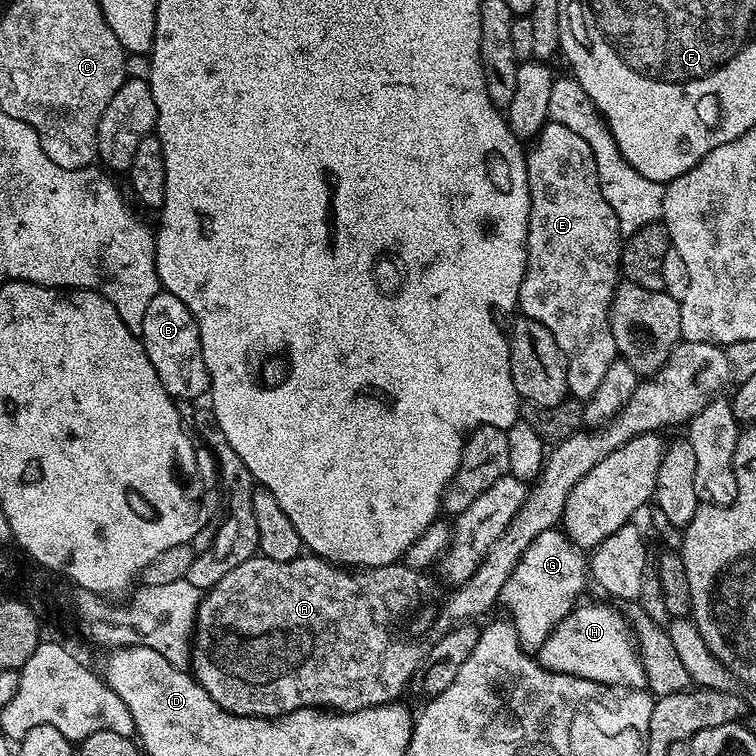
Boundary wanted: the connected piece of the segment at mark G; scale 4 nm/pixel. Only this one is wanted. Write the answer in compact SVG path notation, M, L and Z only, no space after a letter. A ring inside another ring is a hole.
M559 527L538 534L538 538L526 546L522 558L518 558L518 566L514 566L514 572L506 578L506 586L502 586L499 599L502 608L504 604L509 612L505 613L516 627L516 636L525 652L539 653L542 642L550 636L554 626L558 626L558 622L577 607L579 596L584 592L584 583L589 583L589 580L590 564L585 553Z

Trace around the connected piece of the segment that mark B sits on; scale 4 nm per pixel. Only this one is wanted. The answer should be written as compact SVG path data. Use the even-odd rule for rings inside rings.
M161 290L158 295L152 299L150 306L146 306L146 318L142 318L139 337L144 342L144 349L162 382L162 386L168 391L168 395L177 401L192 400L195 396L200 396L209 391L210 381L206 362L202 358L202 342L198 334L196 320L190 314L190 310L178 298L174 298L168 292Z

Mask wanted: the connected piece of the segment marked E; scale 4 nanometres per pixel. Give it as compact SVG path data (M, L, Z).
M549 122L531 141L530 147L526 152L530 194L528 249L518 308L523 315L529 316L534 322L542 322L542 326L554 334L554 342L558 342L558 350L562 350L566 358L568 391L575 399L586 402L594 390L602 386L606 370L610 370L618 358L608 311L622 276L620 227L614 210L610 210L610 202L606 202L602 194L602 186L598 182L598 166L587 141L578 138L578 134L574 134L574 130L567 126Z

